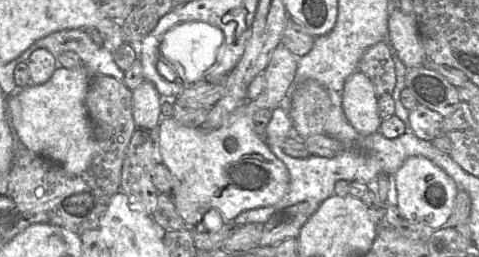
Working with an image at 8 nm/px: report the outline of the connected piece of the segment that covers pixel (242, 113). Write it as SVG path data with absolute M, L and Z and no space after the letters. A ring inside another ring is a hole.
M282 43L272 53L263 72L266 85L253 100L239 107L222 127L205 130L179 124L173 117L162 118L159 123L159 161L164 164L179 182L179 191L172 197L177 212L188 227L203 226L204 217L210 210L218 212L222 225L232 222L241 212L264 206L275 205L286 194L289 173L284 163L271 152L261 134L253 124L254 113L261 108L274 109L284 99L298 67L298 60Z

